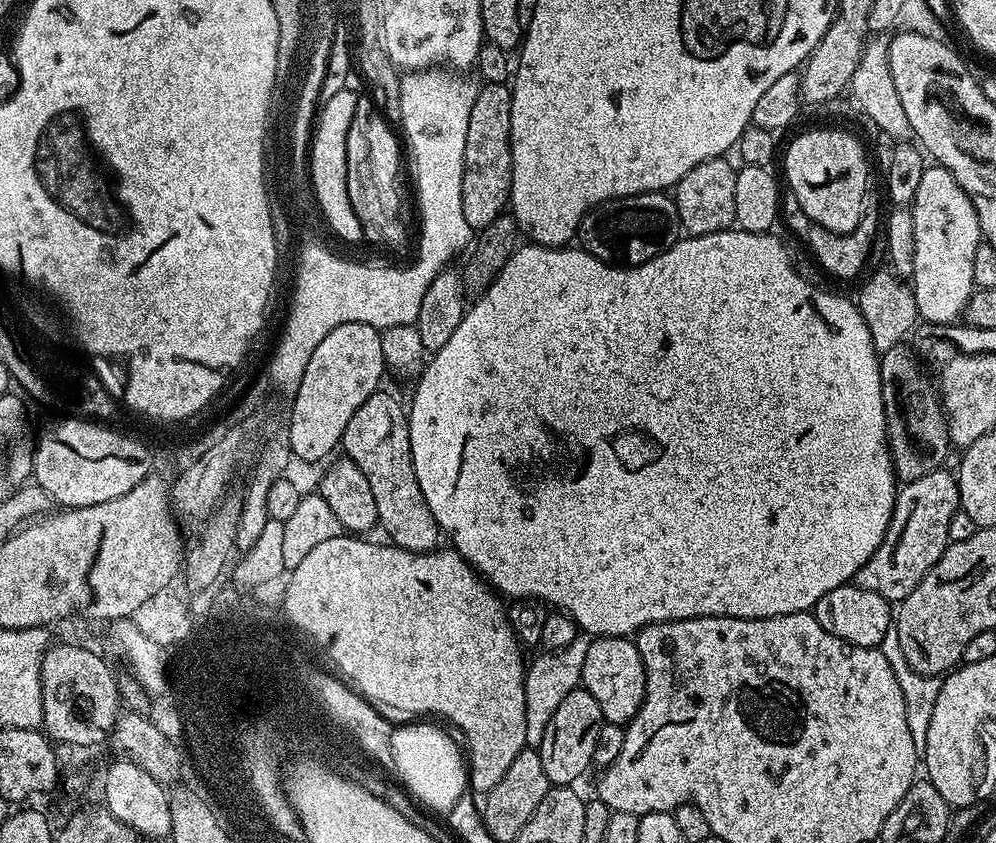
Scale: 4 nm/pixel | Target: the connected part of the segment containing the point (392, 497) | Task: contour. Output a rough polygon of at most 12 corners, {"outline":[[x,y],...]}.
{"outline":[[377,390],[346,422],[342,452],[370,482],[397,548],[442,533],[414,478],[408,414]]}

